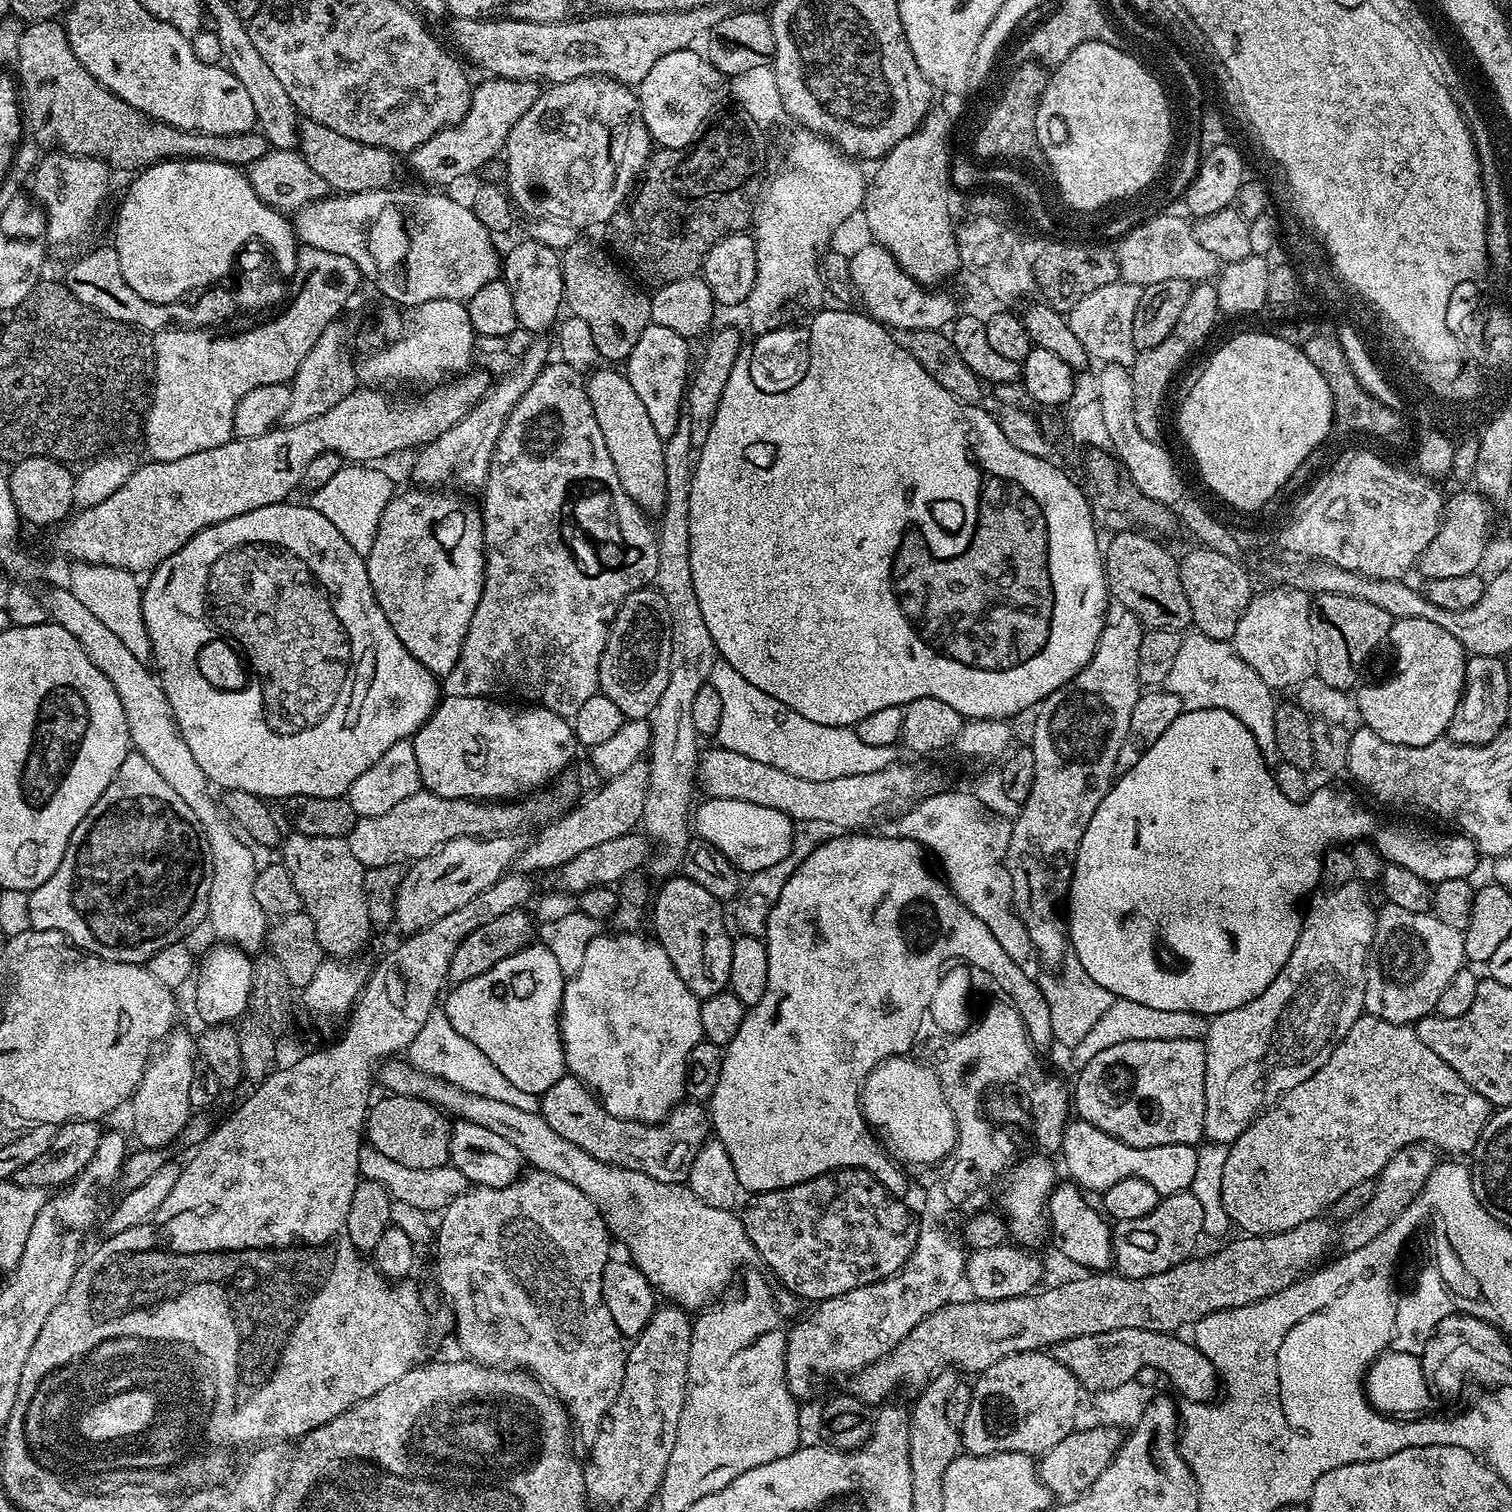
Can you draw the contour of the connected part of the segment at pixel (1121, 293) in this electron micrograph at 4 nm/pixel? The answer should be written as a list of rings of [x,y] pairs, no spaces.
[[[1107,284],[1094,290],[1094,294],[1086,294],[1078,306],[1067,312],[1070,330],[1074,330],[1078,342],[1082,342],[1093,361],[1100,360],[1101,365],[1120,364],[1131,369],[1138,355],[1134,346],[1134,314],[1138,310],[1141,291],[1139,284]]]

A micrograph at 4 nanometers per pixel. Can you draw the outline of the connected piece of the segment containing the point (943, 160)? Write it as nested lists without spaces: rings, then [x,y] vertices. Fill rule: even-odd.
[[[939,106],[929,108],[926,118],[898,146],[894,146],[890,151],[881,156],[875,165],[876,173],[871,173],[866,184],[864,194],[864,207],[862,217],[868,223],[868,228],[872,231],[871,239],[880,244],[898,262],[898,266],[914,282],[925,286],[940,286],[943,280],[948,280],[956,271],[961,271],[959,260],[959,248],[957,242],[957,229],[952,229],[952,212],[948,209],[948,190],[950,191],[949,165],[950,146],[948,150],[948,139],[952,136],[952,120],[948,117],[948,112]]]

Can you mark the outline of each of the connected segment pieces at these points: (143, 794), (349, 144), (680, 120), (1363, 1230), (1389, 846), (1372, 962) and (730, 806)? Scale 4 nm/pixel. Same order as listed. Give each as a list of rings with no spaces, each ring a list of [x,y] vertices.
[[[132,750],[122,762],[122,766],[118,766],[118,774],[114,774],[114,778],[110,782],[110,786],[106,786],[102,798],[98,798],[98,802],[94,802],[90,814],[86,814],[86,818],[82,818],[82,822],[78,822],[78,830],[74,830],[74,834],[70,834],[70,842],[66,846],[66,854],[62,854],[62,862],[58,862],[58,870],[54,870],[54,874],[50,874],[50,878],[46,878],[46,882],[42,882],[42,886],[38,886],[33,892],[28,893],[30,922],[32,928],[38,930],[61,932],[76,947],[84,949],[85,952],[91,952],[93,956],[101,956],[104,960],[114,962],[144,964],[151,956],[158,954],[158,950],[171,944],[181,943],[188,938],[184,936],[190,935],[200,923],[202,925],[205,923],[210,902],[211,881],[212,859],[208,853],[208,839],[204,837],[204,827],[200,825],[198,818],[194,818],[194,810],[190,810],[190,806],[186,806],[186,802],[182,802],[182,798],[178,798],[178,793],[166,782],[166,778],[162,778],[162,774],[158,774],[158,770],[154,770],[154,766],[150,766],[150,762],[146,762],[146,758],[142,758],[140,752]]]
[[[307,118],[299,121],[298,151],[304,156],[307,165],[327,182],[329,189],[336,194],[350,192],[369,192],[379,188],[391,188],[396,176],[397,157],[378,146],[366,146],[362,142],[354,142],[354,138],[346,138],[346,134],[338,134],[338,130],[330,130],[330,126],[322,126]]]
[[[683,48],[674,54],[666,54],[666,58],[658,58],[658,62],[654,62],[654,67],[650,69],[650,74],[646,74],[646,78],[642,78],[638,86],[640,109],[646,122],[646,130],[660,148],[687,149],[696,143],[706,125],[713,119],[712,111],[719,106],[724,90],[726,94],[726,77],[709,62],[707,55],[700,53],[699,56],[696,50]]]
[[[1423,1143],[1408,1144],[1402,1150],[1398,1150],[1398,1154],[1394,1154],[1394,1158],[1390,1158],[1390,1162],[1386,1162],[1386,1166],[1375,1179],[1376,1189],[1370,1202],[1366,1202],[1366,1206],[1362,1206],[1362,1210],[1358,1210],[1358,1214],[1350,1214],[1350,1218],[1343,1221],[1341,1228],[1344,1229],[1341,1232],[1339,1229],[1338,1244],[1344,1247],[1341,1249],[1345,1253],[1362,1250],[1362,1246],[1366,1246],[1366,1242],[1378,1238],[1378,1234],[1382,1234],[1382,1230],[1386,1230],[1386,1226],[1390,1226],[1392,1219],[1403,1208],[1410,1206],[1412,1199],[1426,1186],[1426,1178],[1438,1163],[1438,1156],[1435,1155],[1437,1156],[1437,1153]]]
[[[1380,828],[1376,832],[1374,848],[1389,864],[1406,866],[1413,874],[1418,874],[1430,885],[1438,885],[1450,878],[1469,879],[1476,868],[1476,863],[1482,860],[1477,852],[1476,844],[1468,836],[1431,836],[1428,832],[1419,832],[1416,828]]]
[[[1385,903],[1376,913],[1376,937],[1372,940],[1370,959],[1364,973],[1364,1012],[1377,1016],[1391,1024],[1415,1025],[1423,1016],[1431,1016],[1438,1006],[1438,998],[1450,978],[1465,967],[1464,934],[1454,930],[1454,926],[1446,926],[1431,912],[1415,912],[1402,910],[1402,906]]]
[[[704,798],[694,808],[694,832],[699,839],[704,840],[710,846],[714,846],[733,864],[737,870],[744,874],[761,872],[776,862],[782,862],[786,854],[792,849],[792,838],[794,835],[794,821],[782,810],[770,810],[766,806],[754,806],[754,802],[738,802],[730,798]]]

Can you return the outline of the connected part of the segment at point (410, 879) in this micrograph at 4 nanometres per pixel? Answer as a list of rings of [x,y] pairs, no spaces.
[[[509,834],[507,836],[463,836],[457,840],[446,842],[436,851],[431,852],[426,858],[415,861],[405,871],[404,881],[396,891],[396,914],[394,917],[395,927],[401,928],[401,933],[411,934],[421,932],[427,924],[433,924],[438,918],[446,918],[446,914],[454,914],[458,906],[466,906],[474,894],[482,894],[494,882],[498,882],[515,865],[520,857],[520,850],[524,847],[526,840],[520,834]]]

